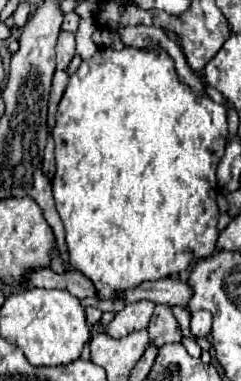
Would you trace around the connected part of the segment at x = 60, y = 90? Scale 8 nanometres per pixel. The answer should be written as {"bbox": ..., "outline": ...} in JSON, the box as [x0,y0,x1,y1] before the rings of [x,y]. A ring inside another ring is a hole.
{"bbox":[48,72,68,132],"outline":[[[56,72],[54,76],[54,82],[52,82],[52,92],[50,92],[50,100],[48,100],[48,130],[52,132],[54,128],[54,114],[56,114],[56,108],[58,108],[58,102],[64,94],[64,88],[66,88],[66,82],[68,82],[68,74],[66,72]]]}

